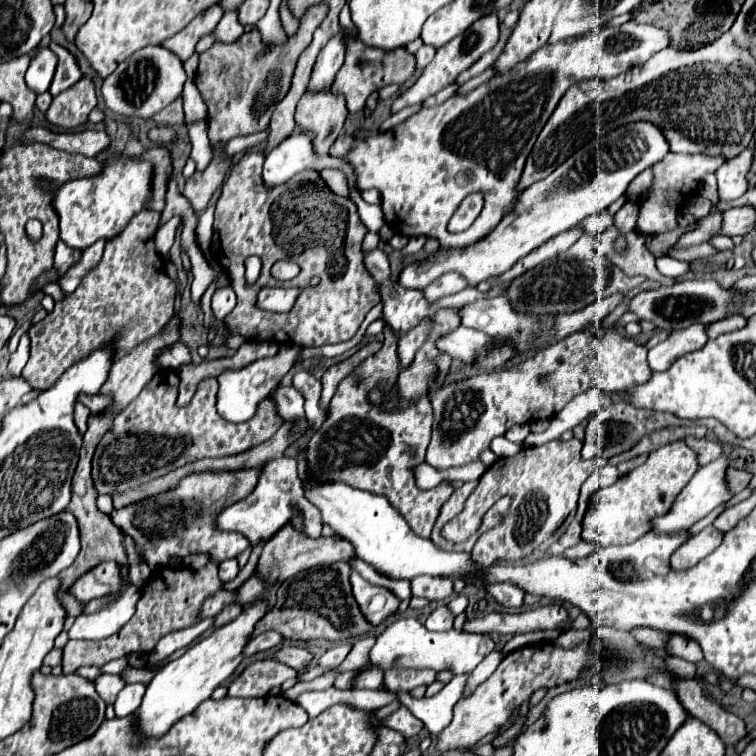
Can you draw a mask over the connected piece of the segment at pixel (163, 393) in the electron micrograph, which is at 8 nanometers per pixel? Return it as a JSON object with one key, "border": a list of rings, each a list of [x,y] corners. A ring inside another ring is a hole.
{"border":[[[160,372],[154,382],[144,386],[144,392],[114,420],[112,428],[100,440],[92,460],[92,480],[98,494],[114,496],[138,488],[200,458],[222,458],[246,452],[266,442],[282,426],[270,398],[262,400],[258,412],[246,422],[236,424],[224,420],[216,412],[216,378],[204,378],[188,406],[176,406],[180,382],[176,372]]]}

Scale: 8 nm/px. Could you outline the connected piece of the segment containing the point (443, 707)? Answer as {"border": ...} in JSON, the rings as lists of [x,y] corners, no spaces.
{"border":[[[469,674],[455,676],[436,696],[412,698],[410,694],[404,694],[404,692],[398,692],[398,696],[400,696],[400,702],[408,706],[416,718],[422,720],[429,733],[436,736],[450,724],[452,706],[461,698],[468,677]]]}

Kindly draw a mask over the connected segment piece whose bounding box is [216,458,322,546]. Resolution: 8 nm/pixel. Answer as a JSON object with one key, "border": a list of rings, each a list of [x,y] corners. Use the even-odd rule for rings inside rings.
{"border":[[[278,458],[278,460],[270,460],[264,466],[264,472],[258,480],[258,486],[254,488],[254,492],[250,492],[246,498],[226,506],[218,516],[216,516],[216,528],[220,528],[222,532],[240,532],[244,534],[252,546],[258,540],[268,540],[278,528],[282,528],[282,524],[292,520],[292,504],[296,504],[302,512],[304,512],[304,528],[306,528],[306,536],[316,538],[320,536],[320,528],[322,528],[322,520],[320,520],[320,512],[318,508],[314,508],[312,504],[308,504],[308,500],[304,500],[304,490],[300,488],[300,478],[296,476],[296,460],[294,458]]]}

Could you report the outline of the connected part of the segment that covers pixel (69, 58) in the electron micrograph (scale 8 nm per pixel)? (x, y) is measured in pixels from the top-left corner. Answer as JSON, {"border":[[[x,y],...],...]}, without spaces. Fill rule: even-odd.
{"border":[[[50,42],[50,50],[58,56],[58,68],[56,68],[56,74],[54,74],[54,80],[50,86],[50,94],[56,96],[62,90],[74,86],[82,78],[82,72],[78,68],[74,56],[68,50],[64,50],[62,46],[58,46],[54,42]]]}

